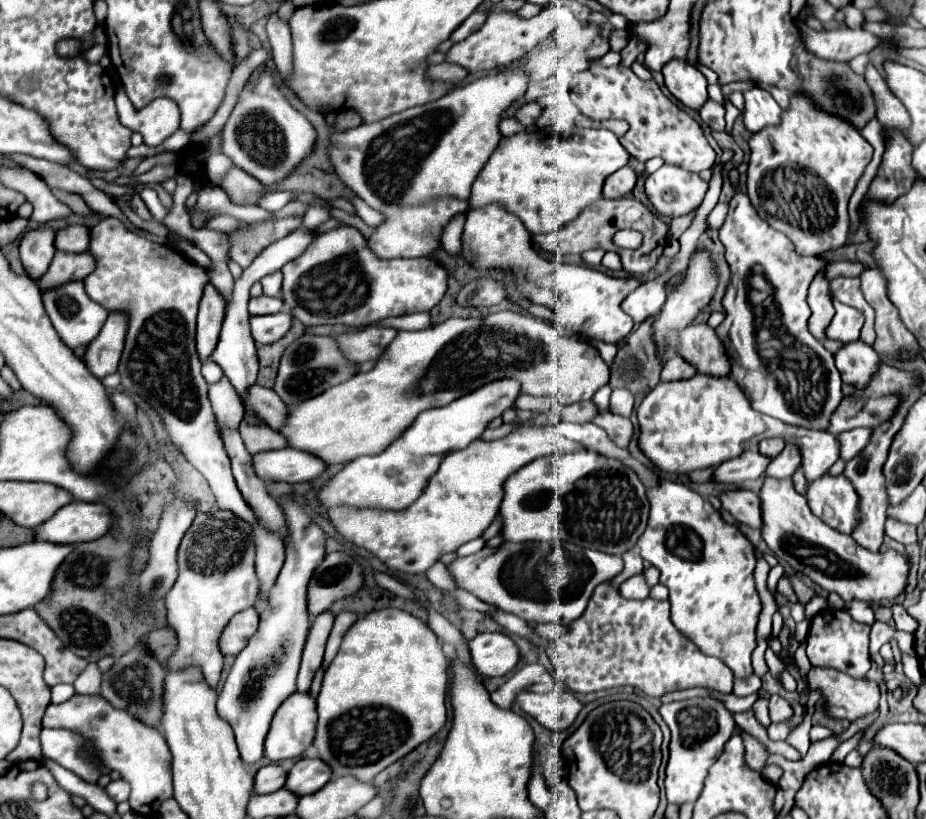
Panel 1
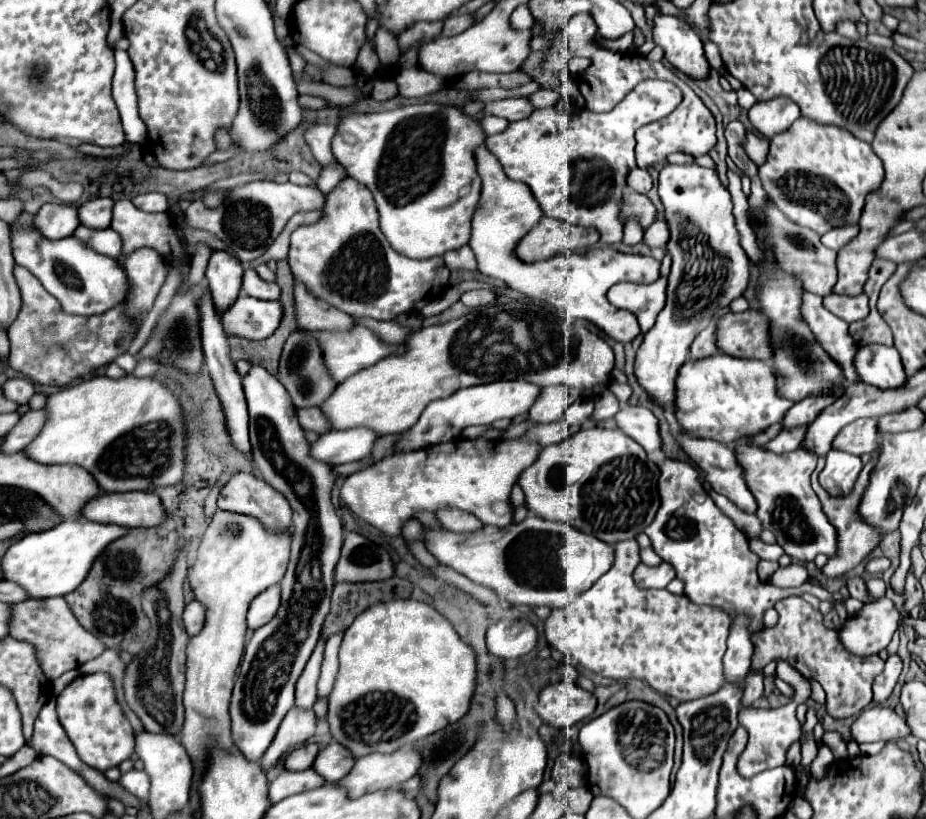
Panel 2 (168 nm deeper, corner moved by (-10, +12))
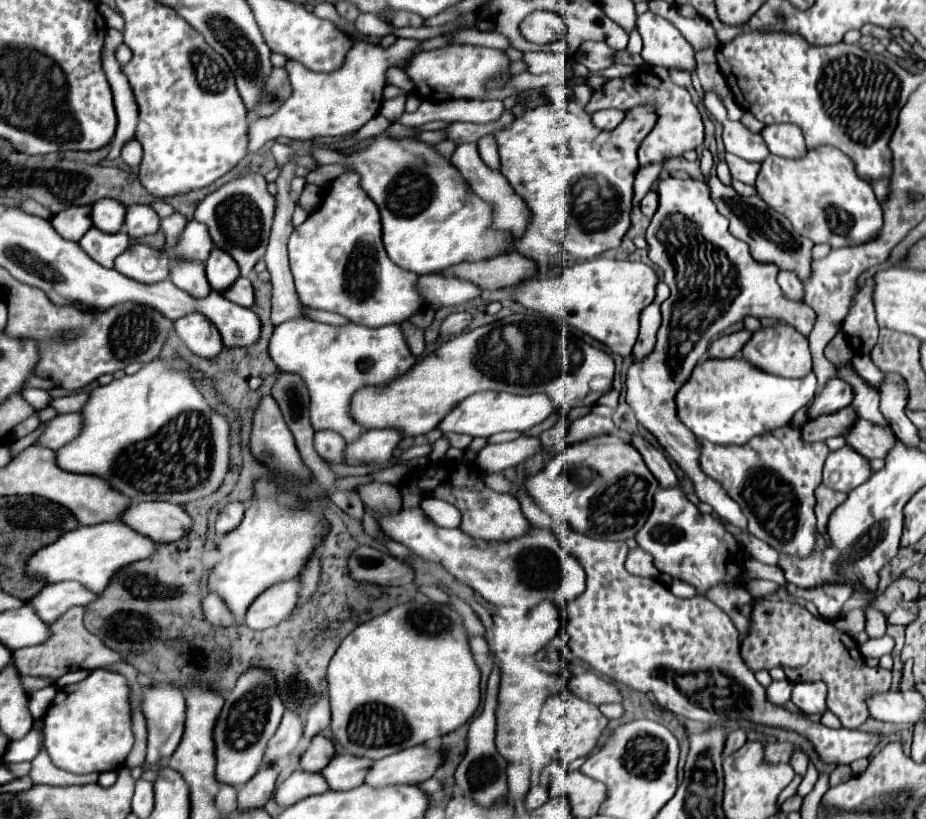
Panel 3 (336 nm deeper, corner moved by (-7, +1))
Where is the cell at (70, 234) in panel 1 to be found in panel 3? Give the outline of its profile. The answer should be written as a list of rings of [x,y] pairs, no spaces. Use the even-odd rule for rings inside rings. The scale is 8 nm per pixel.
[[[100,199],[92,205],[92,221],[94,227],[106,233],[118,233],[124,225],[126,207],[116,199]]]

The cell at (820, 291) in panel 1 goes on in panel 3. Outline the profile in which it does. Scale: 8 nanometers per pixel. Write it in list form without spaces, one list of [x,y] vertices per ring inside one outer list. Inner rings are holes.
[[[714,173],[708,177],[702,177],[702,179],[704,179],[704,183],[708,183],[710,199],[714,201],[718,211],[730,221],[730,233],[736,239],[750,245],[750,253],[754,259],[766,261],[766,263],[776,263],[780,269],[796,271],[800,281],[810,277],[810,263],[812,263],[810,251],[812,251],[814,243],[810,239],[798,235],[782,213],[768,207],[768,203],[764,203],[758,195],[752,195],[752,197],[738,195],[730,185],[724,185]]]

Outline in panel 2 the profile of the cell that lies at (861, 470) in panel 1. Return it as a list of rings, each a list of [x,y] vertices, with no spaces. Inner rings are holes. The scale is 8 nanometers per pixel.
[[[877,450],[877,452],[871,454],[871,460],[869,460],[869,462],[865,464],[865,468],[861,470],[861,474],[859,474],[859,478],[857,478],[857,482],[855,482],[853,492],[851,492],[849,496],[839,497],[829,495],[818,483],[816,474],[819,474],[825,466],[825,458],[822,456],[818,458],[817,467],[811,475],[811,485],[821,504],[823,504],[825,514],[829,516],[829,520],[833,520],[833,526],[835,526],[837,532],[839,532],[839,558],[831,558],[831,560],[821,568],[821,572],[823,572],[827,578],[837,578],[837,576],[841,576],[841,574],[845,574],[845,572],[849,572],[849,570],[853,570],[865,556],[869,556],[869,554],[881,544],[881,540],[883,540],[883,536],[885,536],[881,530],[875,530],[871,524],[867,524],[867,522],[863,520],[863,516],[857,512],[859,502],[861,502],[861,496],[863,496],[863,492],[865,492],[865,488],[867,488],[867,484],[869,484],[869,476],[871,476],[871,472],[873,472],[873,468],[875,468],[875,464],[877,464],[879,452],[881,452],[881,450]]]

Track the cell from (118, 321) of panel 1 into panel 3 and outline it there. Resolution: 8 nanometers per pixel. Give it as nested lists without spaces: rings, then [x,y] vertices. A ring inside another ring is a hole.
[[[132,243],[118,259],[114,269],[140,283],[158,283],[168,279],[170,259],[166,251],[154,251],[154,247],[142,247],[142,243]]]

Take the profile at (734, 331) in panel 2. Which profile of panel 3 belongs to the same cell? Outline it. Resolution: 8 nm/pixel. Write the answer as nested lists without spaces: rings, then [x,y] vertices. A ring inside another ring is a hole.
[[[776,325],[776,327],[764,327],[760,331],[756,331],[752,335],[752,339],[746,343],[744,347],[744,359],[748,359],[750,363],[754,363],[756,367],[760,367],[766,373],[772,375],[780,375],[780,377],[806,377],[808,373],[812,373],[812,355],[806,343],[806,335],[802,335],[800,331],[796,331],[790,325]]]

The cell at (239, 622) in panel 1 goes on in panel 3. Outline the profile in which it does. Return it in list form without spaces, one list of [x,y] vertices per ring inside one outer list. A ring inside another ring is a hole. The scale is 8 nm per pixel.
[[[298,577],[288,579],[288,583],[276,583],[268,587],[246,611],[244,623],[250,629],[270,629],[276,627],[280,621],[288,619],[290,613],[298,605]]]

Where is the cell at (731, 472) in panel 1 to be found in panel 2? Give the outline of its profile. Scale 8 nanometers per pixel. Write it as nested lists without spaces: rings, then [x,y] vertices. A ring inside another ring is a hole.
[[[799,426],[799,428],[783,428],[773,440],[769,440],[763,448],[767,452],[775,452],[775,454],[783,454],[783,452],[791,452],[797,450],[803,436],[805,436],[807,426]]]

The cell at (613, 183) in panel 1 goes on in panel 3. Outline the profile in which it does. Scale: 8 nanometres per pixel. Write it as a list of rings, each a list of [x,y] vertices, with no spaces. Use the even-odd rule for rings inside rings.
[[[648,191],[646,197],[640,201],[640,209],[642,209],[642,215],[652,219],[652,215],[656,213],[658,209],[658,193],[656,191]]]

